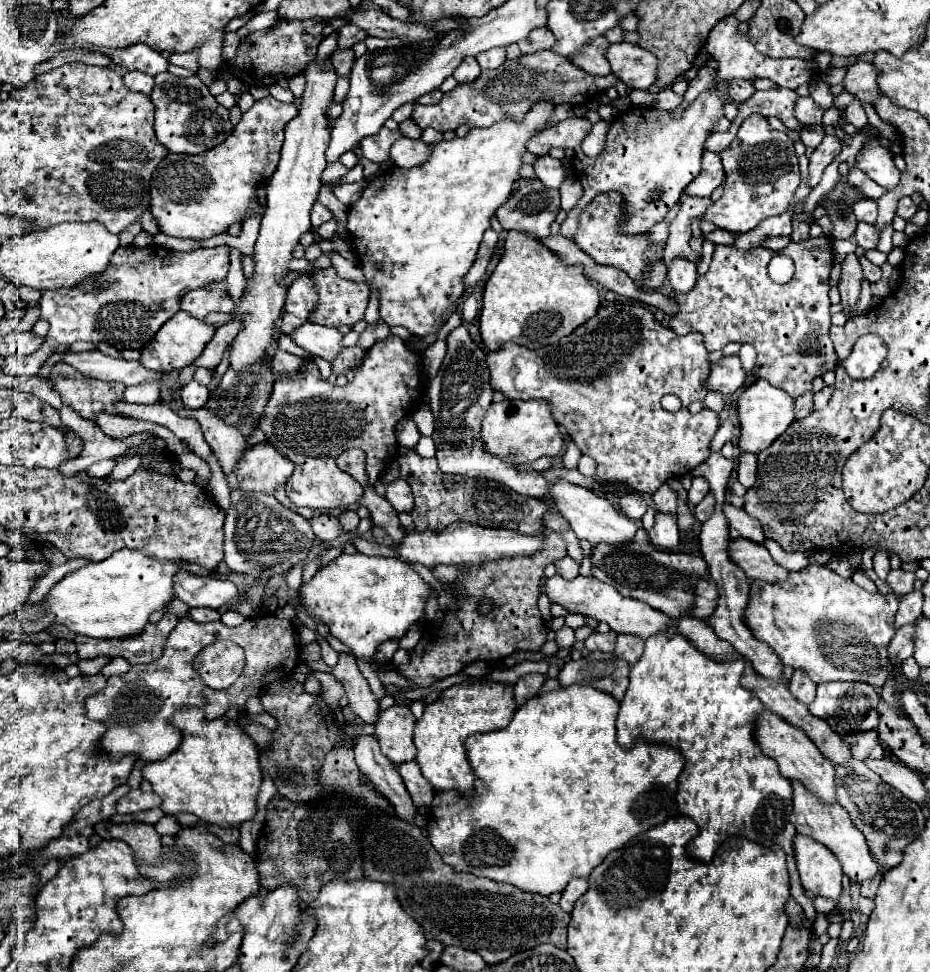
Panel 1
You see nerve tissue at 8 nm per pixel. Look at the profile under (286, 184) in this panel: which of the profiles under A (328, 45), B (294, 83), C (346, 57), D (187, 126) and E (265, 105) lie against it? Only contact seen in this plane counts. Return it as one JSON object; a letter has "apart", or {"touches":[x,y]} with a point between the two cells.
{"A":{"touches":[321,63]},"B":{"touches":[305,85]},"C":{"touches":[333,68]},"D":"apart","E":{"touches":[282,142]}}

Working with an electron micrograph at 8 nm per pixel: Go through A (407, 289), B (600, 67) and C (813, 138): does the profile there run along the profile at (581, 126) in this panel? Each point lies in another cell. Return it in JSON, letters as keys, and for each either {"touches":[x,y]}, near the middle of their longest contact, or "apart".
{"A":{"touches":[530,140]},"B":"apart","C":"apart"}

